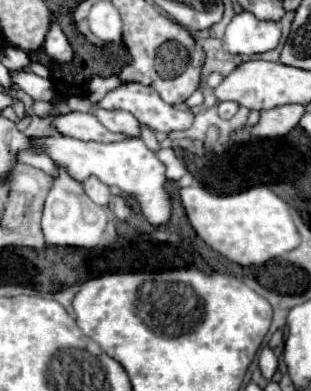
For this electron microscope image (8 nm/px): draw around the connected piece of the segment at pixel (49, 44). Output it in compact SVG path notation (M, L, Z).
M58 23L50 25L50 31L48 31L46 41L44 41L44 53L56 65L68 65L74 59L74 49Z

